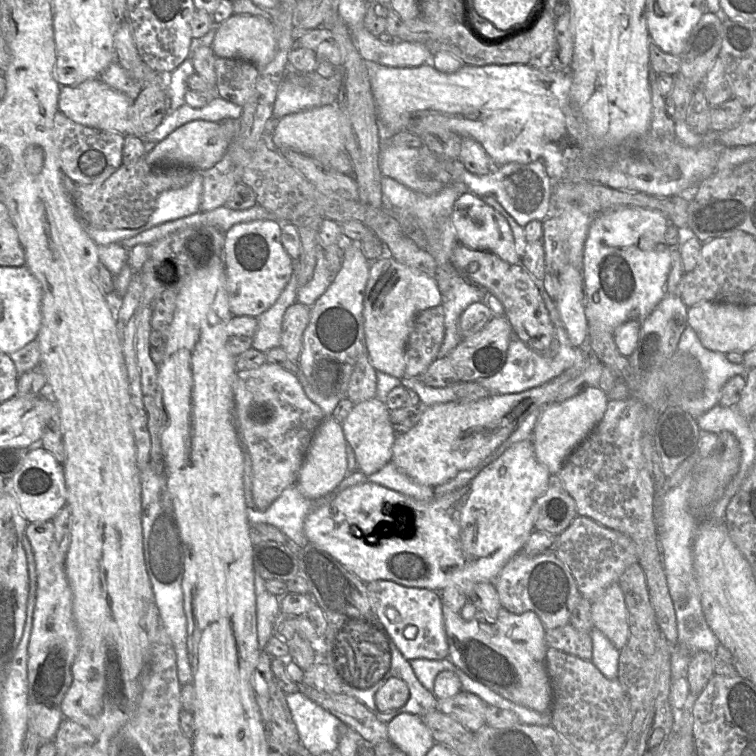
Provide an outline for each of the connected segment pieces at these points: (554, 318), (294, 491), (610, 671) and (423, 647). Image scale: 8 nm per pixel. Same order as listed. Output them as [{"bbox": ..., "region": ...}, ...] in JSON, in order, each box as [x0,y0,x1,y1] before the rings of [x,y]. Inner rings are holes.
[{"bbox":[476,279,584,395],"region":[[[534,279],[534,281],[537,289],[539,287],[541,291],[541,298],[542,300],[544,299],[550,320],[555,329],[554,349],[549,354],[541,354],[529,348],[519,338],[511,339],[502,368],[493,376],[476,380],[490,395],[516,394],[542,386],[561,375],[577,361],[581,361],[581,358],[584,356],[583,348],[576,347],[570,342],[560,314],[558,313],[556,302],[546,293],[543,281],[537,279]]]},{"bbox":[243,452,370,548],"region":[[[244,452],[243,461],[243,495],[246,506],[246,514],[249,523],[267,523],[279,528],[284,532],[289,538],[291,538],[298,546],[301,548],[308,544],[308,539],[304,533],[304,521],[313,509],[330,503],[341,491],[344,489],[370,482],[370,480],[365,477],[358,475],[358,471],[347,474],[346,477],[340,482],[340,484],[330,493],[318,499],[310,500],[306,498],[298,489],[296,485],[291,485],[283,490],[281,495],[266,509],[260,510],[255,505],[252,498],[252,462],[248,452]]]},{"bbox":[590,628,619,679],"region":[[[597,628],[590,631],[592,639],[591,662],[608,679],[617,678],[619,650]]]},{"bbox":[366,580,449,660],"region":[[[375,580],[366,583],[367,594],[374,613],[392,638],[395,646],[408,660],[429,659],[442,660],[448,658],[449,646],[443,618],[443,601],[440,591],[427,588],[406,587],[390,580]],[[395,608],[401,619],[393,622],[388,619],[386,611]],[[407,625],[417,627],[417,635],[409,640],[404,635]]]}]

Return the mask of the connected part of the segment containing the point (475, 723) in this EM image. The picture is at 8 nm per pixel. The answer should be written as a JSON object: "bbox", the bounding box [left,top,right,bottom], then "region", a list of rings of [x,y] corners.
{"bbox":[438,690,487,733],"region":[[[461,690],[454,697],[438,700],[438,709],[472,733],[486,724],[487,704],[477,695]]]}

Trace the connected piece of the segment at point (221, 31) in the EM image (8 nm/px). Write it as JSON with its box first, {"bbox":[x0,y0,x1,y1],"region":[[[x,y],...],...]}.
{"bbox":[211,14,276,70],"region":[[[233,14],[218,25],[211,48],[216,57],[243,59],[260,70],[276,50],[274,26],[262,17]]]}

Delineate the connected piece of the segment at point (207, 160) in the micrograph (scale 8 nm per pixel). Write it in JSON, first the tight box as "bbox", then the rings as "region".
{"bbox":[145,119,239,172],"region":[[[225,119],[218,122],[191,121],[155,144],[153,149],[145,154],[146,161],[150,165],[180,165],[198,172],[206,171],[221,160],[239,127],[239,119]]]}

